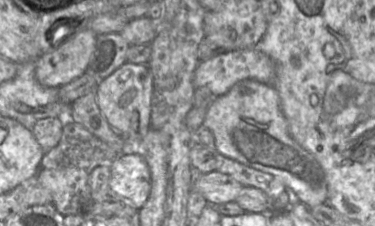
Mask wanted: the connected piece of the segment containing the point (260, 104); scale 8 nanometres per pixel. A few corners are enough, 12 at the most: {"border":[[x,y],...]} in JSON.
{"border":[[238,82],[202,126],[221,155],[278,178],[308,209],[323,169],[273,85]]}

